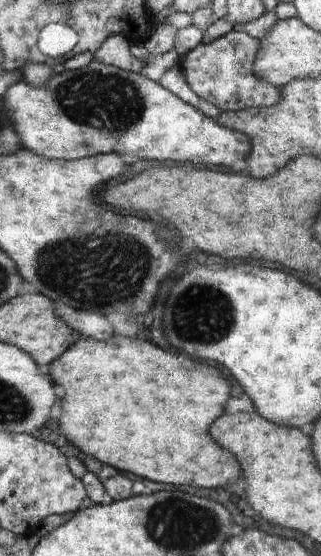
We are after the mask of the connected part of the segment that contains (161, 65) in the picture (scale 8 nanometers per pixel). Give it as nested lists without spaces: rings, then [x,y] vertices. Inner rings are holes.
[[[131,41],[130,51],[135,58],[141,60],[143,64],[141,68],[141,74],[149,77],[156,83],[158,80],[166,73],[166,71],[171,70],[180,65],[180,58],[175,51],[171,49],[161,56],[151,54],[143,44],[135,44]]]

